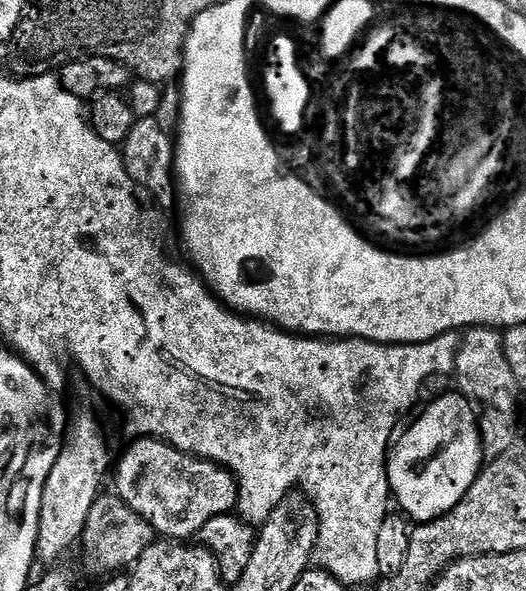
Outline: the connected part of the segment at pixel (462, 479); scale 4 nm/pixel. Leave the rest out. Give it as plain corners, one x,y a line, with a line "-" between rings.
452,390
448,396
439,396
415,421
411,424
411,429
404,434
399,440
399,445
390,449
387,458
387,480
391,484
391,494
394,503
399,503
404,517
410,518
416,525
428,524
430,520
436,520
438,516
444,516
449,510
453,510
453,506
457,506
457,502
461,502
461,498
473,486
473,482
479,476
481,469
484,467
485,459
483,460
483,440
479,437
479,420
475,417
477,412
476,405
468,400
466,396
460,394
458,391

